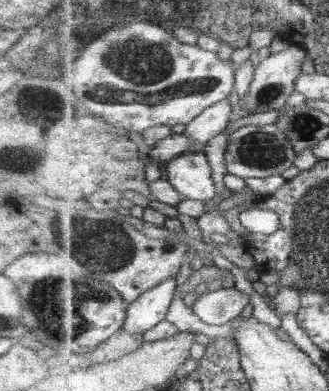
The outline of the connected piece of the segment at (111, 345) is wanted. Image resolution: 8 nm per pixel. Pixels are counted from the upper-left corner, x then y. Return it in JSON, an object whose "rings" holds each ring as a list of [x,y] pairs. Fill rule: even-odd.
{"rings":[[[121,329],[116,335],[113,335],[107,342],[103,343],[97,351],[92,355],[88,355],[85,359],[85,363],[91,363],[92,361],[101,363],[109,363],[117,360],[125,355],[131,355],[135,351],[139,350],[139,347],[143,347],[143,334],[131,334],[125,329]]]}

